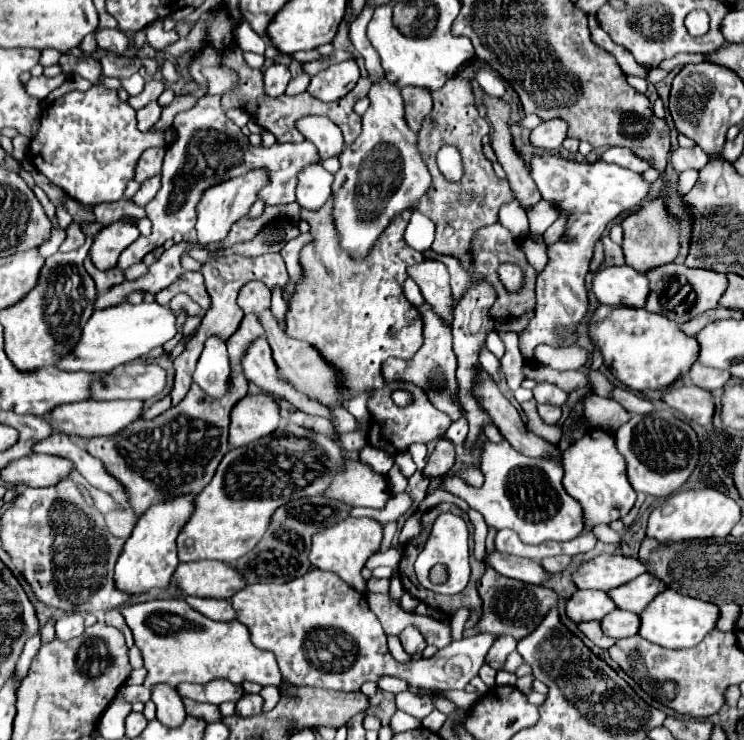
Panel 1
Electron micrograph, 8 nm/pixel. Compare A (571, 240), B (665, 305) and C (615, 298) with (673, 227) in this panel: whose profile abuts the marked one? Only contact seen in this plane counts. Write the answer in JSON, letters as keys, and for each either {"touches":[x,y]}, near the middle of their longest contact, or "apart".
{"A":{"touches":[634,208]},"B":{"touches":[656,266]},"C":{"touches":[633,268]}}

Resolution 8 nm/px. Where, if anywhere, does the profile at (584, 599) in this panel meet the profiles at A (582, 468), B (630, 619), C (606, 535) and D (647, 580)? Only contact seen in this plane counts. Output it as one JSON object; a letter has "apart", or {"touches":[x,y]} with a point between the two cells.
{"A":"apart","B":{"touches":[606,614]},"C":"apart","D":{"touches":[611,600]}}

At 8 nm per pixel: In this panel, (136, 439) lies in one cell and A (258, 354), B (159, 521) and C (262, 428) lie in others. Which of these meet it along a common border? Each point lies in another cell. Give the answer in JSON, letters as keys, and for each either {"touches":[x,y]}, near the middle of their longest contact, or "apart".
{"A":{"touches":[242,356]},"B":{"touches":[165,501]},"C":{"touches":[229,420]}}

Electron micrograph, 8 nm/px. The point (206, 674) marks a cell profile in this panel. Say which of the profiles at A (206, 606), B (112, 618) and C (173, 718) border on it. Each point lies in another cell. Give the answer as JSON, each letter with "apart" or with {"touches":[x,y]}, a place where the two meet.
{"A":{"touches":[205,615]},"B":{"touches":[128,626]},"C":{"touches":[162,684]}}

